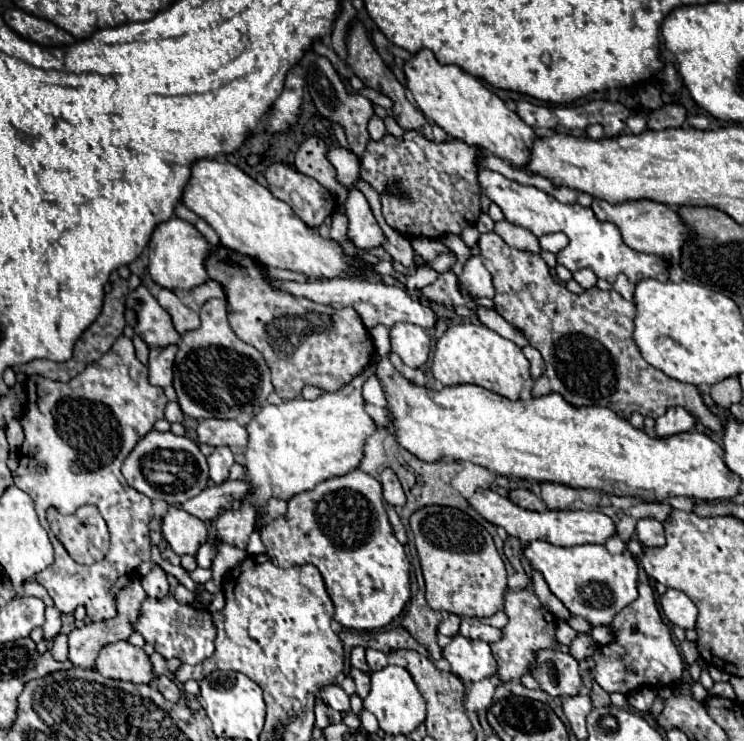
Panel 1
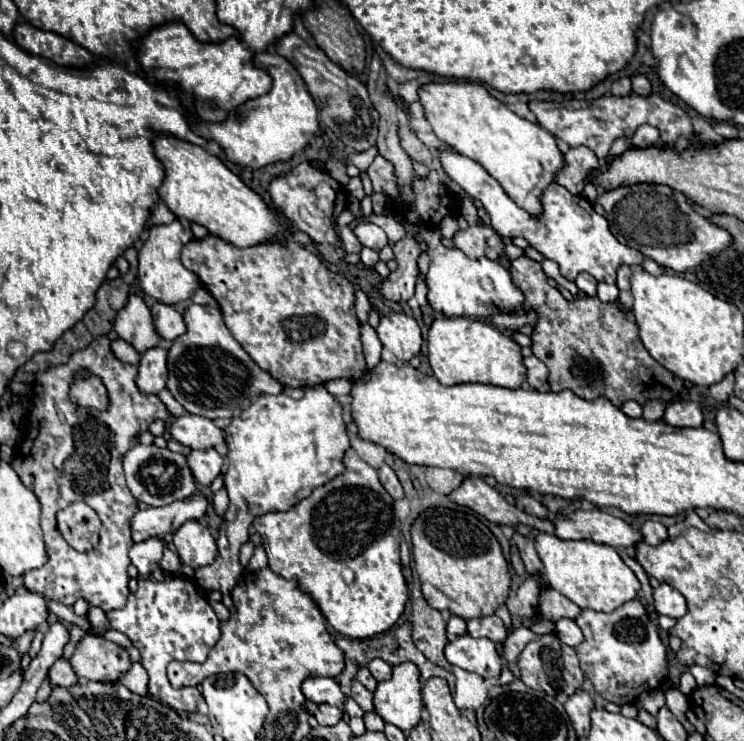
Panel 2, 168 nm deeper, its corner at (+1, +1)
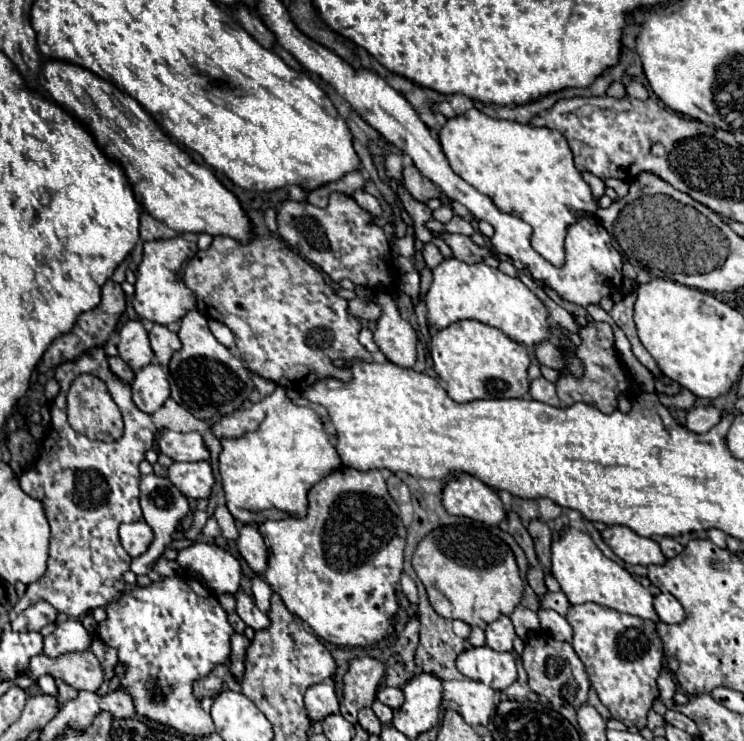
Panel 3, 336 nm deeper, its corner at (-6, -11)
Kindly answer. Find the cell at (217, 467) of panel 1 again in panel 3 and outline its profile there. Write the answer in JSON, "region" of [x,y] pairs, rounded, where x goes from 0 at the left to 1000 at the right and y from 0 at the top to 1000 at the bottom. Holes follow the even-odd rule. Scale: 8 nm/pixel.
{"region":[[[234,623],[226,637],[231,653],[239,656],[253,672],[282,672],[290,650],[282,623]]]}

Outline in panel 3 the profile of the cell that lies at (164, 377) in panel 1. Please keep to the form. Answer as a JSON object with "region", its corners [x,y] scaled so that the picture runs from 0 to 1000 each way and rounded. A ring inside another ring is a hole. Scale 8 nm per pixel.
{"region":[[[204,489],[194,494],[188,502],[183,502],[177,513],[177,540],[191,556],[207,559],[226,537],[226,507],[215,491]]]}

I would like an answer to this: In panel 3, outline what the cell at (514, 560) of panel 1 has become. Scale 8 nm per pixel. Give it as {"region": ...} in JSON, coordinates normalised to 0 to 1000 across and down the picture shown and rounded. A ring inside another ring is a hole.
{"region":[[[710,767],[710,772],[707,772],[707,783],[710,783],[712,794],[715,794],[723,804],[731,804],[731,802],[734,802],[734,791],[731,791],[731,772],[728,772],[728,769]]]}

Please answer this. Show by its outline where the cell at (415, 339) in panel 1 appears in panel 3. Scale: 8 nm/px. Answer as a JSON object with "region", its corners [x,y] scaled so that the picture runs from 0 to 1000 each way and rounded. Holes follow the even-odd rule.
{"region":[[[508,394],[505,410],[513,416],[513,426],[503,448],[505,464],[527,491],[554,497],[559,489],[559,462],[562,462],[559,445],[548,432],[538,429],[535,416],[524,397]]]}

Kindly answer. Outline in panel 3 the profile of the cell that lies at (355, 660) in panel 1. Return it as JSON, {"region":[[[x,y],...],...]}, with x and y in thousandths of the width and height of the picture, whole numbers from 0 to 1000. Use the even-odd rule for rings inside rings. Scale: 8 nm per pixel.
{"region":[[[505,942],[505,945],[500,947],[500,958],[503,958],[505,966],[511,969],[511,974],[524,977],[524,972],[527,972],[527,955],[522,955],[519,950],[511,950],[511,945]]]}

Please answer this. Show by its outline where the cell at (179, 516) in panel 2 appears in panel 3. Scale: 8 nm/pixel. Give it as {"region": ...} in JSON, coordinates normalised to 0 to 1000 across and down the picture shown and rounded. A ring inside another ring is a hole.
{"region":[[[177,704],[161,710],[161,729],[169,745],[183,753],[199,742],[199,737],[207,729],[207,718],[196,704]]]}

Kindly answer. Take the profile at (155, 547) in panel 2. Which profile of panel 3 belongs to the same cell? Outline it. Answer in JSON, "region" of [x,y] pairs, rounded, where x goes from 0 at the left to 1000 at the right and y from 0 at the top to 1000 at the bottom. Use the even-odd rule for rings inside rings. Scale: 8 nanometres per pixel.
{"region":[[[191,640],[188,642],[188,686],[194,694],[194,702],[199,704],[199,710],[207,715],[207,731],[202,734],[202,740],[177,756],[175,769],[188,777],[188,775],[199,775],[204,769],[204,761],[210,761],[210,756],[215,750],[220,750],[220,745],[228,740],[231,729],[234,729],[234,718],[237,710],[242,707],[242,702],[255,691],[255,680],[253,672],[226,648],[226,642],[212,642],[212,640]]]}

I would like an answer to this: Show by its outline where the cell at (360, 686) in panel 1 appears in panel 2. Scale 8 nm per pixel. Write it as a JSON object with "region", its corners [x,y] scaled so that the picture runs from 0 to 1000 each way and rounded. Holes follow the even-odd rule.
{"region":[[[474,920],[472,926],[472,942],[485,953],[488,961],[499,961],[504,953],[501,953],[501,937],[493,931],[493,928],[485,928],[485,920]]]}

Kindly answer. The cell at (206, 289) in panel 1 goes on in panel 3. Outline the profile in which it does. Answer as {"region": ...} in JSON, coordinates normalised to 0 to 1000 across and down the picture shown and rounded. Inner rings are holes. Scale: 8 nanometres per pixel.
{"region":[[[280,432],[285,451],[290,453],[293,462],[298,462],[304,470],[315,470],[315,451],[309,448],[309,443],[293,432]]]}

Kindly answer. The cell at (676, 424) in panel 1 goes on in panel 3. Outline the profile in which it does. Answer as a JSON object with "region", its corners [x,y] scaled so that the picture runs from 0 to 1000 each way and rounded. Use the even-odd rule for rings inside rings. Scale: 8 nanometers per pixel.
{"region":[[[933,548],[933,551],[925,553],[919,575],[927,583],[946,586],[954,578],[960,578],[965,570],[968,570],[968,556],[960,548]]]}

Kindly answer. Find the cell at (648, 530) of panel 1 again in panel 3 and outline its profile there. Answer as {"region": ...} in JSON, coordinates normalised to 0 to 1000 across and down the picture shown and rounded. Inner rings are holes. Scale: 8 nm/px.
{"region":[[[892,723],[887,729],[887,740],[890,740],[890,748],[895,753],[906,753],[906,750],[911,750],[917,745],[917,734],[911,734],[906,726],[898,726],[898,723]]]}

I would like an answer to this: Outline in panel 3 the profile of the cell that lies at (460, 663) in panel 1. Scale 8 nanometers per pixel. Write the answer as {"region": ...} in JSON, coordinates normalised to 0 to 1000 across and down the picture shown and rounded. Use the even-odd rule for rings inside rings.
{"region":[[[656,872],[629,874],[613,891],[616,904],[664,931],[677,931],[694,920],[694,891],[685,880],[667,880]]]}

